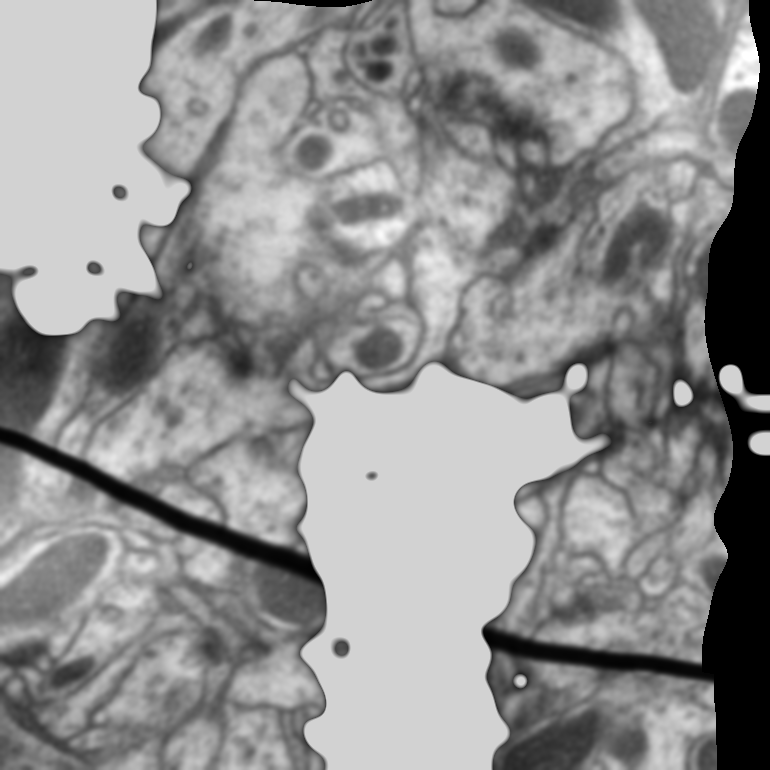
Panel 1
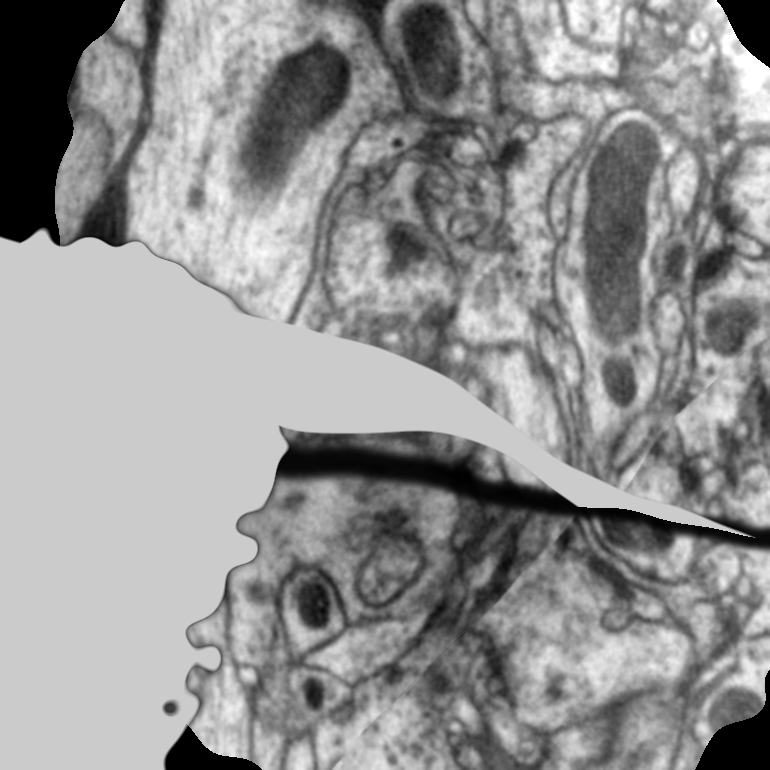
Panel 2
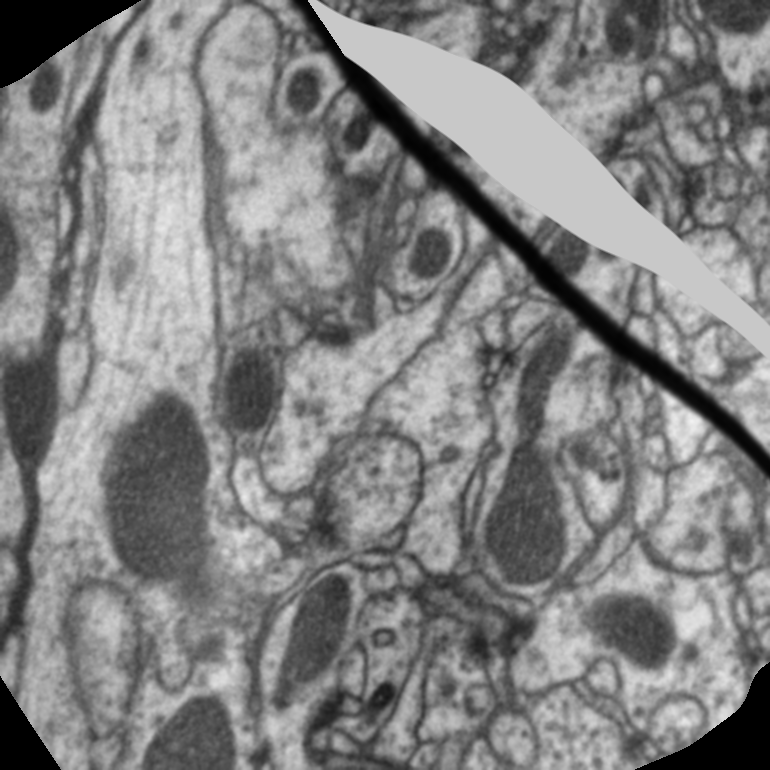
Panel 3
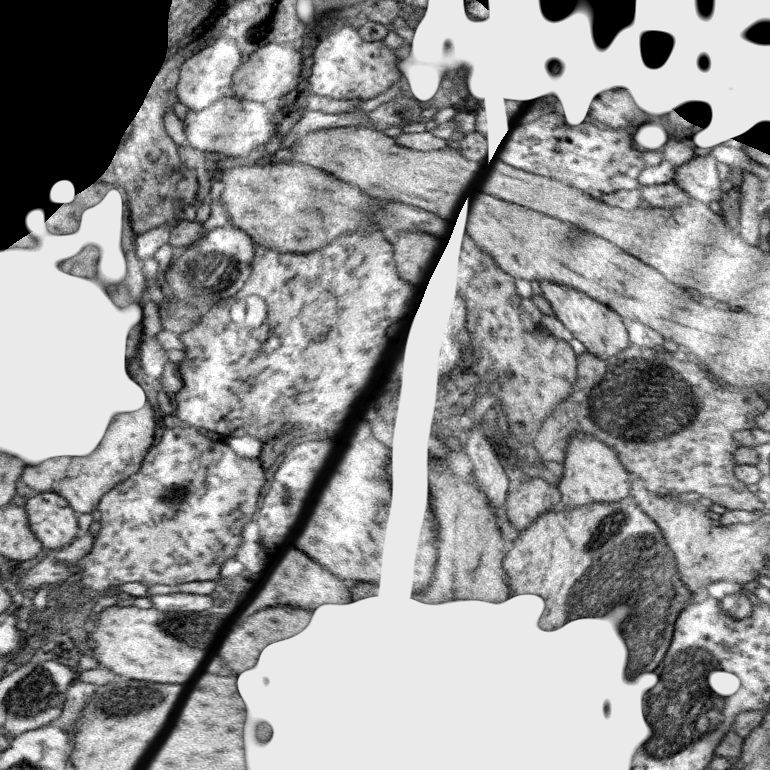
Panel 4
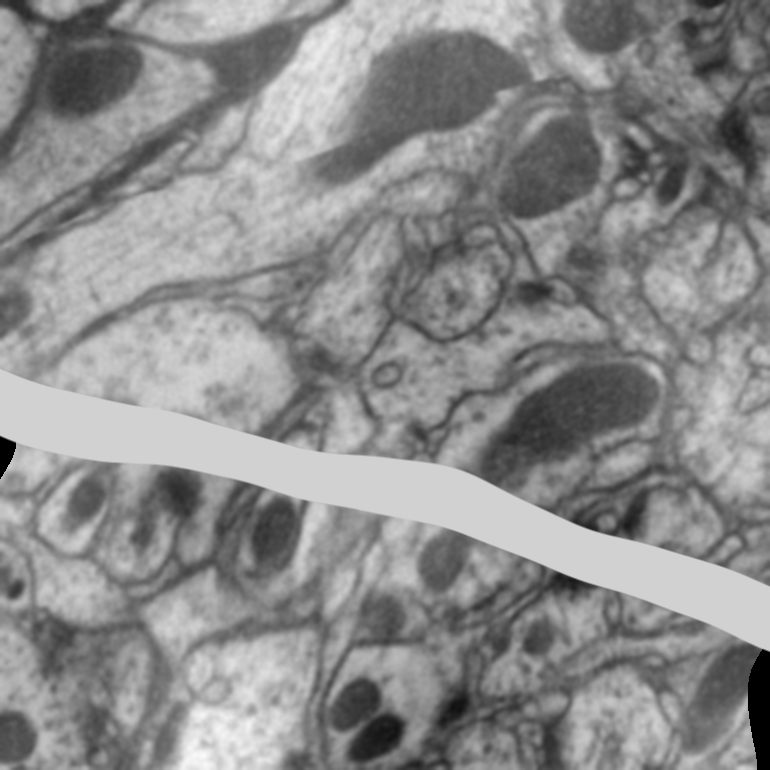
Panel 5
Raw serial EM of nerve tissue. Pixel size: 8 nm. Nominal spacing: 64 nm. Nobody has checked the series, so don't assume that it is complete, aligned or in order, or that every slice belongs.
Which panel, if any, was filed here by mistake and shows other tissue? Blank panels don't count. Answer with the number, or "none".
4

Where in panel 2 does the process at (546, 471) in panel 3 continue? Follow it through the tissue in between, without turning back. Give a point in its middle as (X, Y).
(605, 280)

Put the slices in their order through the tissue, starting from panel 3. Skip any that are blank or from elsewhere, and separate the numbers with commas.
3, 1, 5, 2

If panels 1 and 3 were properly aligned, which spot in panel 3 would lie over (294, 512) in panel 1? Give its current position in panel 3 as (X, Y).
(470, 409)

